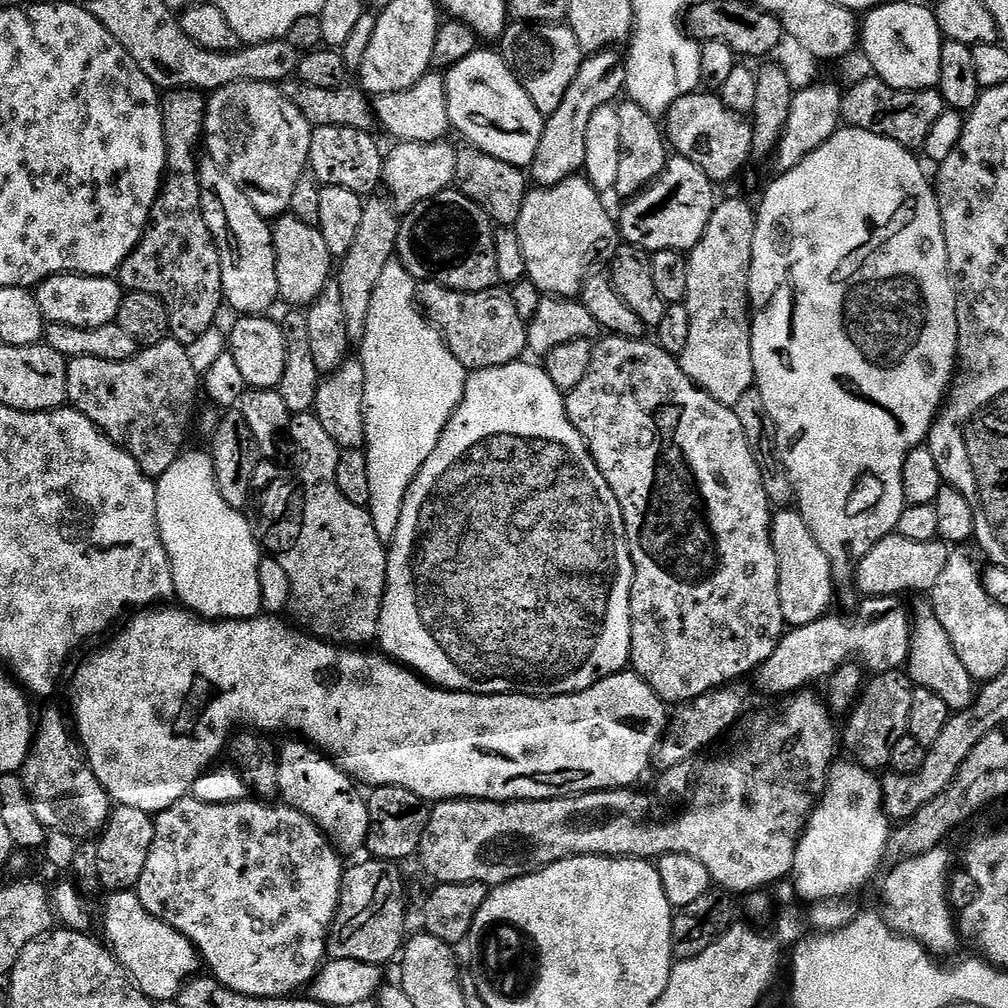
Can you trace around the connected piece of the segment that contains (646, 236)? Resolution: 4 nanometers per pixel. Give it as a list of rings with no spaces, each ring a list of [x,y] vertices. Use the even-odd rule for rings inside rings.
[[[678,155],[669,157],[666,170],[638,195],[627,199],[618,227],[629,244],[646,249],[649,254],[662,250],[689,253],[701,241],[713,210],[718,203],[716,186],[694,162]]]

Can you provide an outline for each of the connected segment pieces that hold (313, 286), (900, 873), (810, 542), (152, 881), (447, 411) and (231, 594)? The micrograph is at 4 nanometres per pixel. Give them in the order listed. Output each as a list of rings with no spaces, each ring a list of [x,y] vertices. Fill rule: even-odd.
[[[285,214],[275,217],[272,241],[276,250],[280,300],[296,310],[307,309],[308,305],[319,298],[334,276],[334,257],[330,246],[326,246],[326,238],[322,238],[317,225],[307,224],[302,222],[302,218]]]
[[[937,846],[920,855],[905,857],[889,872],[882,890],[884,920],[901,936],[918,941],[938,956],[954,951],[960,935],[955,913],[948,902],[950,854],[947,847]]]
[[[780,510],[772,517],[772,545],[780,567],[780,605],[785,625],[801,628],[829,615],[832,604],[832,563],[818,546],[804,515],[798,510]]]
[[[191,794],[185,796],[183,800],[174,802],[174,806],[170,806],[155,817],[154,846],[150,846],[150,858],[146,858],[146,870],[142,870],[142,878],[136,884],[134,891],[139,896],[142,906],[150,910],[150,914],[165,920],[167,924],[174,926],[174,930],[178,930],[192,940],[206,963],[207,971],[224,987],[247,996],[288,998],[299,993],[296,992],[299,988],[307,989],[326,963],[328,937],[332,931],[332,923],[336,920],[336,912],[340,909],[340,892],[346,864],[340,861],[341,853],[310,817],[287,806],[272,807],[276,806],[256,798],[245,798],[233,804],[207,804]]]
[[[393,258],[382,273],[374,290],[370,303],[369,318],[362,341],[362,359],[366,370],[366,434],[364,444],[370,466],[370,502],[368,513],[372,515],[374,530],[378,530],[378,538],[388,546],[394,534],[398,534],[398,522],[402,518],[402,506],[406,502],[406,494],[414,482],[414,478],[422,470],[426,458],[434,454],[434,446],[438,446],[438,438],[442,430],[450,422],[452,415],[464,398],[464,382],[466,369],[454,358],[448,344],[440,335],[439,328],[424,315],[416,303],[417,280],[413,278],[400,263]]]
[[[185,451],[176,459],[174,466],[166,470],[166,474],[158,477],[156,509],[160,537],[172,563],[175,599],[205,620],[250,620],[261,615],[264,608],[262,590],[259,588],[262,548],[253,525],[251,528],[244,517],[245,513],[239,508],[230,507],[220,493],[216,481],[216,466],[207,451]]]

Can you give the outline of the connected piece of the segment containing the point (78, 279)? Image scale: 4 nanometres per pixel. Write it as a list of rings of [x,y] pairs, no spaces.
[[[64,272],[42,281],[35,294],[48,324],[97,328],[116,323],[126,289],[119,279],[110,276],[80,276],[77,272]]]

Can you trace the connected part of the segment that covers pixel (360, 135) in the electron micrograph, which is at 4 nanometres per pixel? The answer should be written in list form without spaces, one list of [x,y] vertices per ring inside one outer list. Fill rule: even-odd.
[[[326,126],[316,128],[312,133],[308,163],[311,175],[324,186],[342,186],[354,190],[362,197],[375,193],[384,179],[385,153],[380,153],[372,132],[363,132],[353,128]]]

